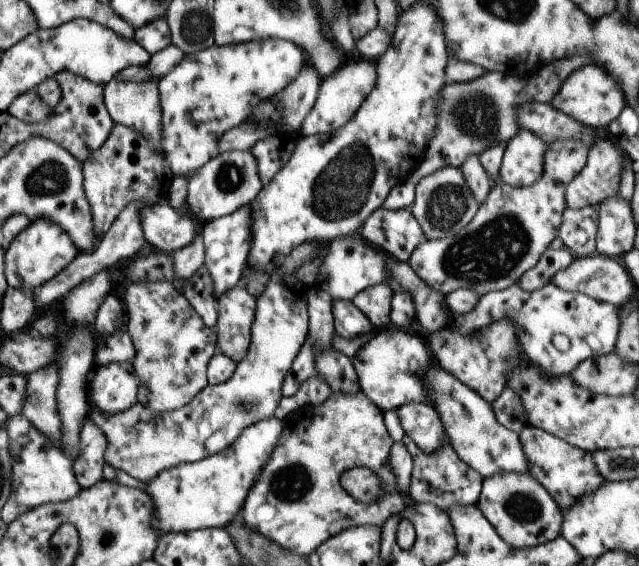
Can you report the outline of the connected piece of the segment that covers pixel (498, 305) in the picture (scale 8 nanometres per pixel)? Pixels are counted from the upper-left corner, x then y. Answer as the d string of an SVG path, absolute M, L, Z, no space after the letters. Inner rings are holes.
M553 282L532 292L522 290L518 283L514 283L507 289L490 291L478 297L470 312L452 317L452 329L459 335L470 336L498 319L510 318L526 361L535 366L544 378L556 378L568 376L586 357L598 359L613 353L621 329L620 317L620 306L562 290ZM558 333L570 342L566 351L558 351L552 345L552 335Z

